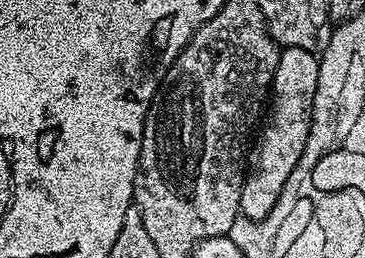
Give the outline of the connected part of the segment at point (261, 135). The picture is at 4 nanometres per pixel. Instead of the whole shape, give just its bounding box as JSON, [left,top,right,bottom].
[241,46,318,221]

